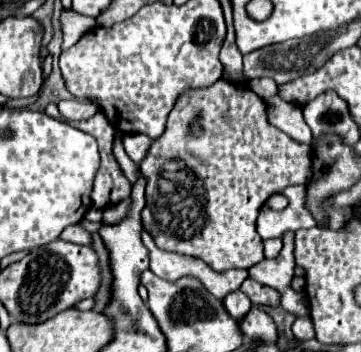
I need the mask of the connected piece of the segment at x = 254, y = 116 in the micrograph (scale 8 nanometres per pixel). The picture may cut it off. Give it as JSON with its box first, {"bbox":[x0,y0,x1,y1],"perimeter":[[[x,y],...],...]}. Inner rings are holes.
{"bbox":[142,79,312,273],"perimeter":[[[218,79],[208,89],[186,89],[176,99],[166,121],[166,131],[162,137],[152,139],[142,161],[142,175],[146,177],[146,209],[142,211],[142,221],[154,243],[162,251],[194,255],[216,273],[224,273],[230,269],[250,269],[264,259],[262,237],[256,230],[259,210],[274,191],[284,189],[288,183],[308,183],[308,177],[312,177],[312,149],[294,141],[284,131],[274,129],[266,121],[264,101],[252,89]],[[198,111],[202,113],[204,135],[192,139],[188,135],[188,123]]]}

